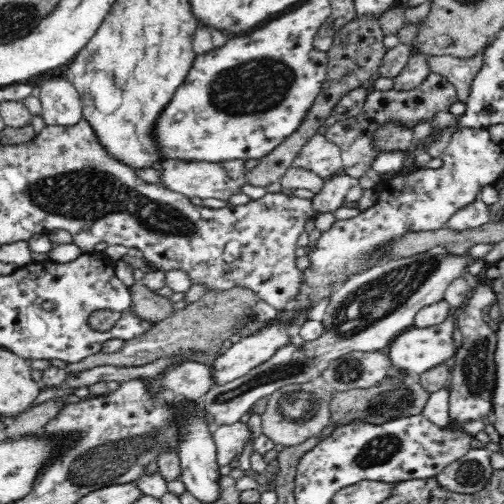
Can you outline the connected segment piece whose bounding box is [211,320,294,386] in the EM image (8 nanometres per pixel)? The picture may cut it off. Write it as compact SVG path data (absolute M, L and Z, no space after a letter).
M270 320L267 324L269 325L263 331L240 339L239 342L232 344L224 353L215 358L211 365L211 377L215 386L224 386L224 384L236 380L236 378L248 374L250 370L268 360L277 348L280 348L283 344L290 343L288 342L286 329L294 324L291 324L291 322L288 322L288 324L277 324L273 320Z

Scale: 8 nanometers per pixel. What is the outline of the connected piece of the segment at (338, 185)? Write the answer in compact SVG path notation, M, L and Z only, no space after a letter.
M346 172L325 179L322 190L312 198L315 212L334 212L340 209L348 190L356 185L356 179Z

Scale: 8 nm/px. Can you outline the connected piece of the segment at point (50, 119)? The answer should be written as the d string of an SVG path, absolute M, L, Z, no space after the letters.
M43 74L36 82L35 96L41 102L41 116L48 126L72 126L83 117L83 104L76 88L62 76Z

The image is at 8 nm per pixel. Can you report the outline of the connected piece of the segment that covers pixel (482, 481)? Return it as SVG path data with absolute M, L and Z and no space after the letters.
M484 448L470 449L461 459L454 460L443 472L433 478L440 487L460 494L476 493L486 488L493 469L491 452Z

